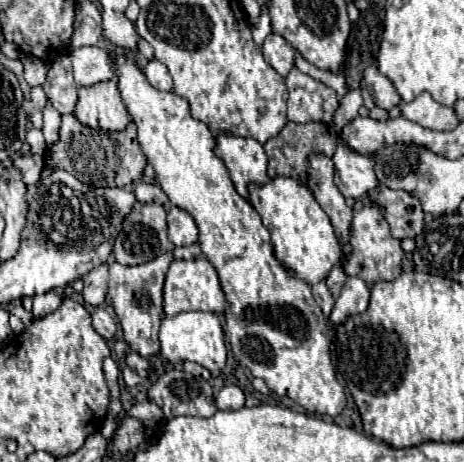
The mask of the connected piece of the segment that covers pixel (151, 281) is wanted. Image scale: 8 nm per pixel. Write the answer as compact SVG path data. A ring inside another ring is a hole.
M167 252L157 256L155 260L137 266L121 266L119 262L109 264L109 298L121 322L123 338L127 340L129 348L141 354L143 358L161 354L157 332L163 320L163 282L171 262L173 262L173 254Z

